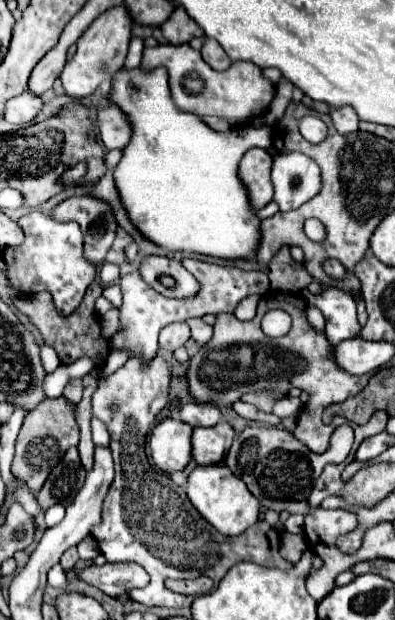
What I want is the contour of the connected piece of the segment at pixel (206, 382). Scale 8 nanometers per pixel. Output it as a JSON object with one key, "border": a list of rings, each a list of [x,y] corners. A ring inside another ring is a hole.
{"border":[[[267,293],[261,297],[257,315],[251,321],[239,321],[233,313],[219,313],[211,341],[203,345],[195,357],[189,359],[187,383],[193,401],[213,405],[233,405],[235,399],[241,399],[241,395],[259,389],[275,389],[279,395],[285,395],[291,385],[307,391],[311,403],[313,433],[295,437],[303,441],[313,453],[325,453],[329,449],[329,437],[333,429],[321,429],[321,413],[331,403],[341,403],[349,397],[359,395],[367,387],[373,373],[367,373],[363,377],[351,377],[349,373],[343,373],[331,357],[333,347],[327,343],[325,333],[317,333],[309,325],[303,305],[305,301],[301,295]],[[269,309],[283,309],[293,317],[291,331],[285,337],[271,339],[261,331],[261,317]]]}

